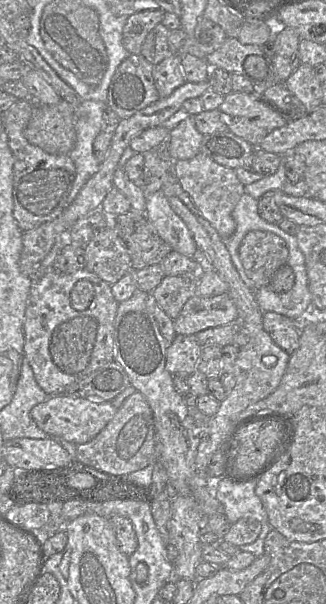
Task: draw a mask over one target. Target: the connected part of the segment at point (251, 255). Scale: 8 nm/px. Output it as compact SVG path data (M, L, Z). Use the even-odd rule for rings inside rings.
M263 230L249 231L239 247L246 275L256 288L268 286L273 274L288 260L286 242L278 235Z

